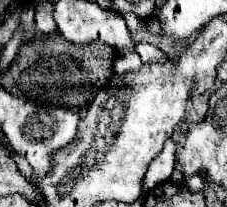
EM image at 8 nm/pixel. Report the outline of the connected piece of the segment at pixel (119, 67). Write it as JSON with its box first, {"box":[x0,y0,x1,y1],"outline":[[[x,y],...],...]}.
{"box":[114,50,142,74],"outline":[[[120,50],[118,52],[118,58],[116,58],[116,64],[114,64],[114,70],[118,74],[124,74],[124,72],[136,72],[142,68],[142,60],[140,56],[136,56],[136,50]]]}

